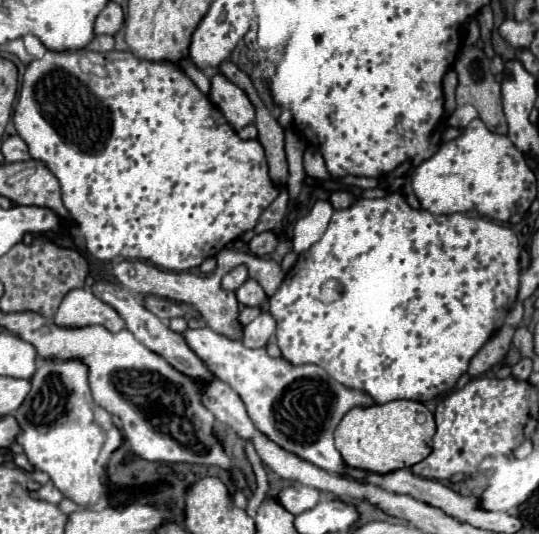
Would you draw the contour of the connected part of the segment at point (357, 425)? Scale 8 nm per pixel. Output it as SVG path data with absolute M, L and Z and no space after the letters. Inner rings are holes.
M393 400L371 408L353 408L335 430L335 446L343 460L353 468L387 474L403 466L413 466L431 452L429 442L435 434L433 414L419 402Z

